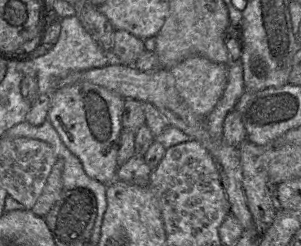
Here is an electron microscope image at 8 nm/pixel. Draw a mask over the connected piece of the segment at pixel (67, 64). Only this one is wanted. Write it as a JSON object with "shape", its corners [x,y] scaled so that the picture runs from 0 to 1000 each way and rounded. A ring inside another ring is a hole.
{"shape":[[[256,65],[216,69],[196,81],[199,138],[183,183],[153,220],[100,240],[100,268],[123,268],[126,386],[166,382],[189,358],[189,325],[213,317],[233,293],[336,276],[375,240],[362,211],[349,211],[309,163],[292,126],[276,110]]]}

